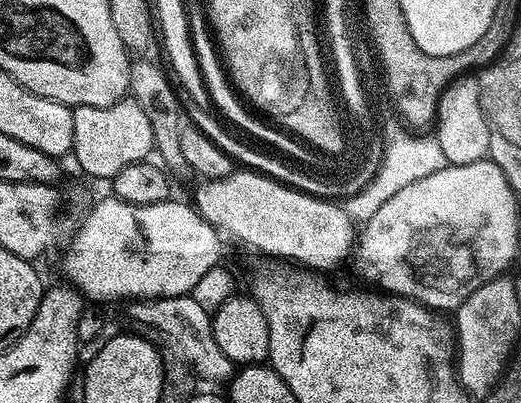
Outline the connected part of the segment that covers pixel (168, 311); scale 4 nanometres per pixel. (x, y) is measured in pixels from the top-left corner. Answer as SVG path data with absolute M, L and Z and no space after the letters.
M191 295L178 297L161 297L137 299L128 305L128 314L136 322L158 330L171 343L169 349L179 355L187 363L197 379L208 382L229 381L234 373L234 364L222 352L218 342L214 340L211 315Z

